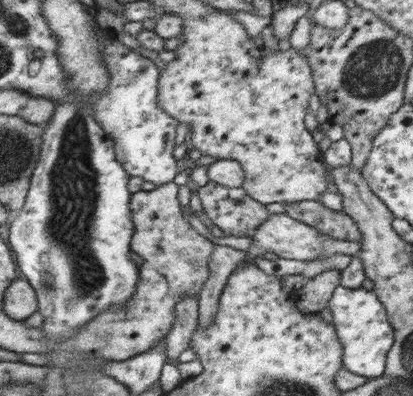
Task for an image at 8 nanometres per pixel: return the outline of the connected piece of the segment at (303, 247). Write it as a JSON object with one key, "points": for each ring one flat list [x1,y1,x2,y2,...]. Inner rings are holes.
{"points":[[286,213,270,214,264,222,254,229,250,236,250,250,248,256,256,256,256,248,262,248,264,252,272,252,282,259,292,259,301,262,310,260,324,260,333,254,345,254,352,256,358,253,361,242,341,241,323,235,319,230,308,226,307,223,290,218]]}

